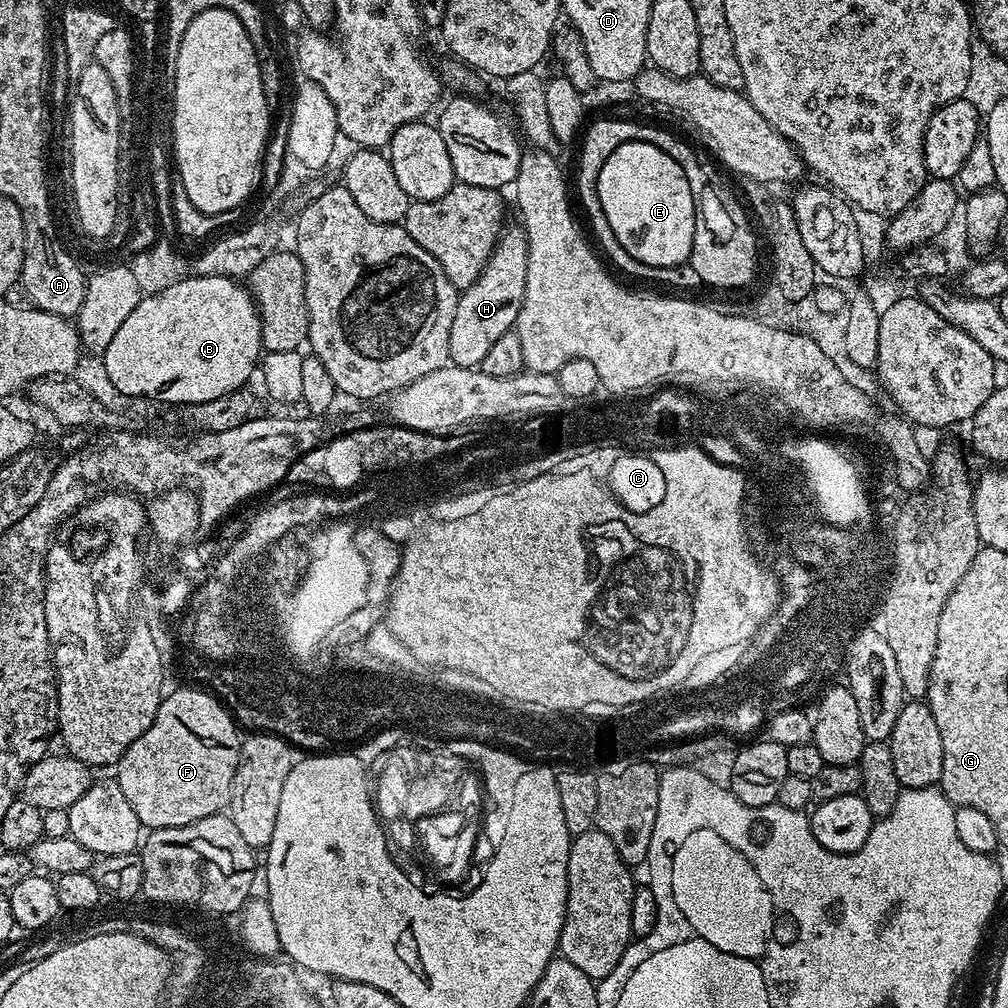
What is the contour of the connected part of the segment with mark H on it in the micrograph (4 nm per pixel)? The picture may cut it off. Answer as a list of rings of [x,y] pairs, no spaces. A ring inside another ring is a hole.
[[[505,227],[498,241],[498,247],[492,254],[487,266],[482,270],[479,278],[459,293],[456,309],[454,310],[454,322],[450,322],[450,346],[448,347],[448,359],[453,365],[460,368],[479,369],[482,358],[486,358],[490,346],[502,338],[502,334],[513,331],[515,320],[521,319],[520,307],[526,290],[526,266],[528,265],[528,239],[524,236],[523,227]]]

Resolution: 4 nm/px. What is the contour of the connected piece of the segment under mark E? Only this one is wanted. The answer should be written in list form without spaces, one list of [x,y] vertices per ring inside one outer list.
[[[631,140],[618,146],[618,150],[606,158],[598,174],[596,189],[606,222],[610,222],[610,230],[614,230],[614,238],[618,238],[626,254],[646,266],[654,267],[673,267],[685,263],[691,257],[696,229],[696,203],[682,166],[678,166],[678,162],[670,158],[664,149],[647,140]]]

